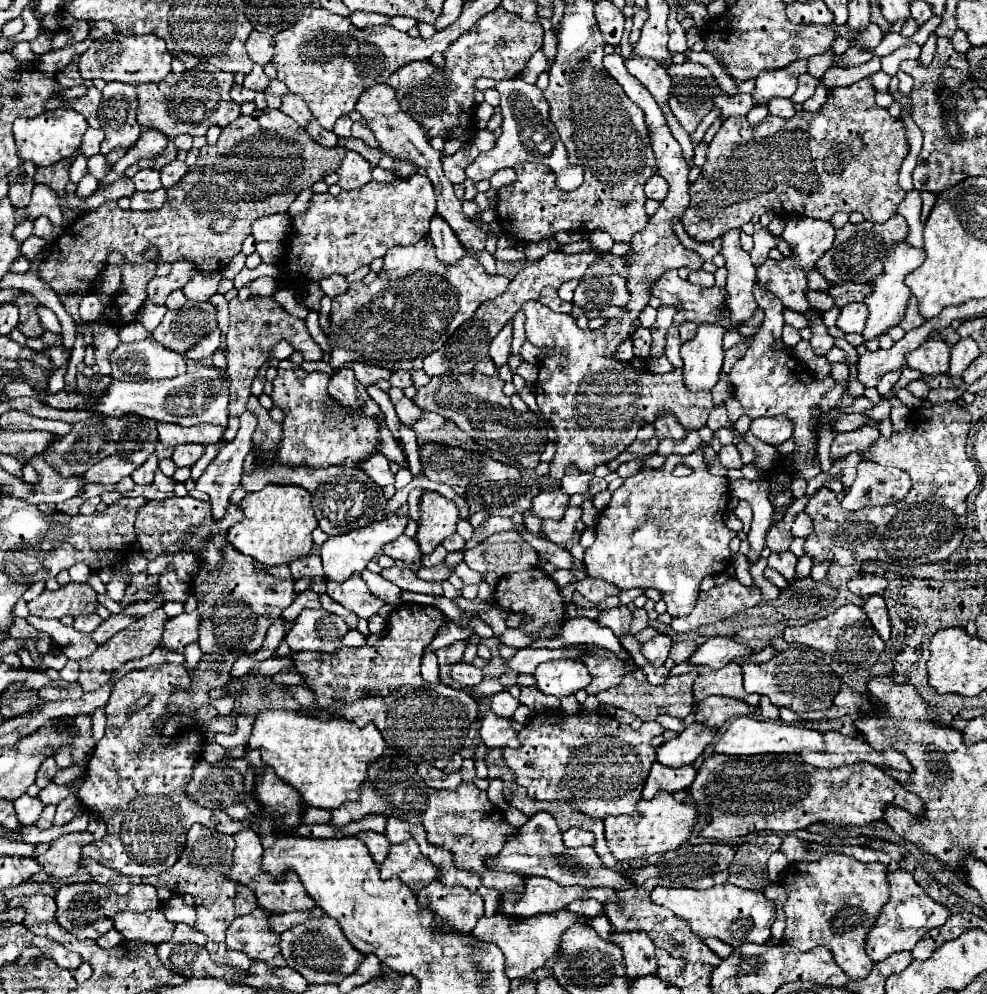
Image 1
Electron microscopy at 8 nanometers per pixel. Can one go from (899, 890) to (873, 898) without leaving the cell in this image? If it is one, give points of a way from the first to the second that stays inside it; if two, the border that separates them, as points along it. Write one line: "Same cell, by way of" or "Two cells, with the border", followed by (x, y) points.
Two cells, with the border (873, 962), (868, 953), (866, 953), (866, 937), (868, 937), (868, 933), (873, 929), (876, 919), (880, 916), (880, 911), (890, 898), (887, 872)

